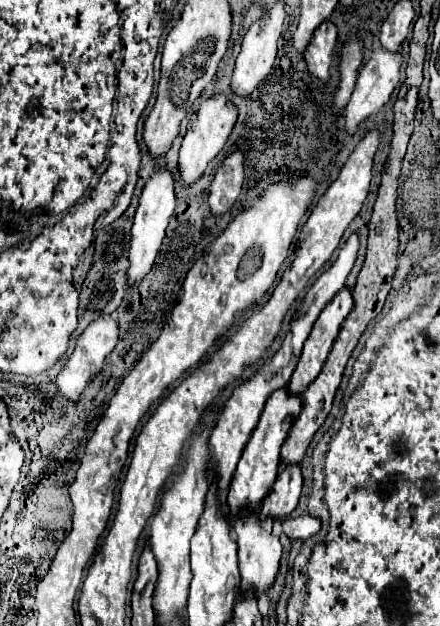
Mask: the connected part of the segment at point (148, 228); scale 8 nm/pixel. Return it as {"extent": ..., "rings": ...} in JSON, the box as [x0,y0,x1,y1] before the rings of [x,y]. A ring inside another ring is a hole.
{"extent":[129,169,175,281],"rings":[[[157,169],[145,183],[141,197],[139,197],[139,207],[133,215],[133,237],[131,237],[131,253],[129,253],[129,279],[139,281],[143,279],[151,267],[153,261],[161,249],[161,241],[165,237],[165,229],[169,223],[169,217],[175,209],[175,179],[171,175],[171,171],[167,169]]]}

